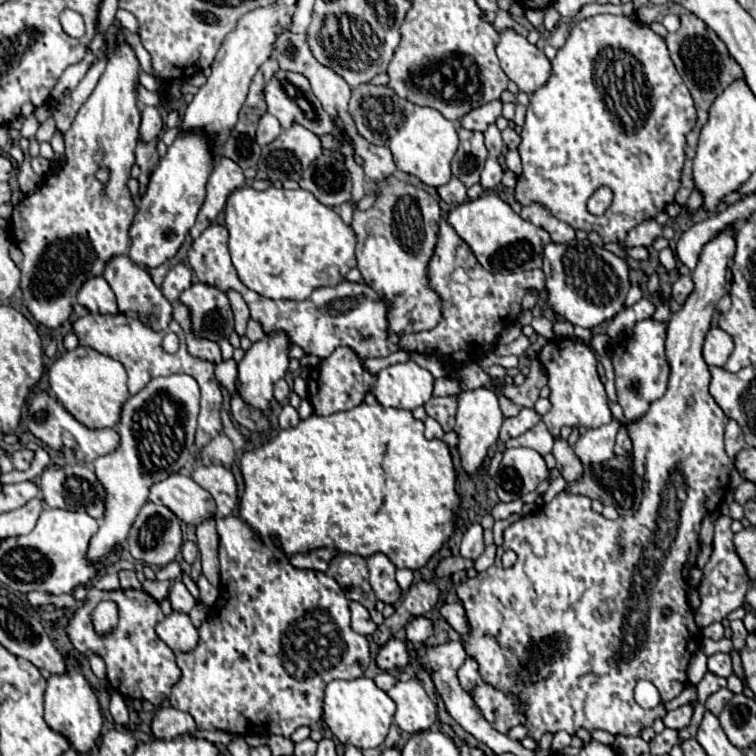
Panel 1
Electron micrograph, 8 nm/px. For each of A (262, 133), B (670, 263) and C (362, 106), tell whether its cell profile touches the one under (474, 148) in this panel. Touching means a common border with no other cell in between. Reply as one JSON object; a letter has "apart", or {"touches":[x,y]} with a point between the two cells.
{"A":"apart","B":"apart","C":{"touches":[455,151]}}

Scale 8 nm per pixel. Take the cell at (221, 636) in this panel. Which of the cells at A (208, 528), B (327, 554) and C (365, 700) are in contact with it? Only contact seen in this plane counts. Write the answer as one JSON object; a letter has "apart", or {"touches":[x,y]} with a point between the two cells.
{"A":{"touches":[218,552]},"B":{"touches":[306,568]},"C":{"touches":[325,687]}}

